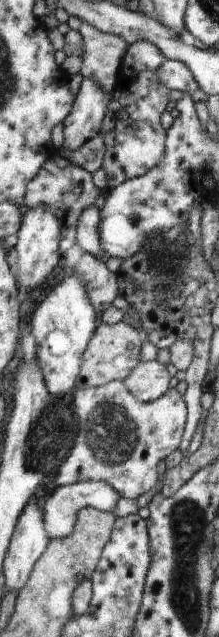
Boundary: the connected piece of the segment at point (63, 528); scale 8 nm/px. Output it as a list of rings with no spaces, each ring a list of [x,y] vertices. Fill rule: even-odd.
[[[80,481],[56,488],[44,504],[50,538],[69,537],[80,509],[94,507],[102,512],[113,512],[119,498],[113,486],[102,481]]]

